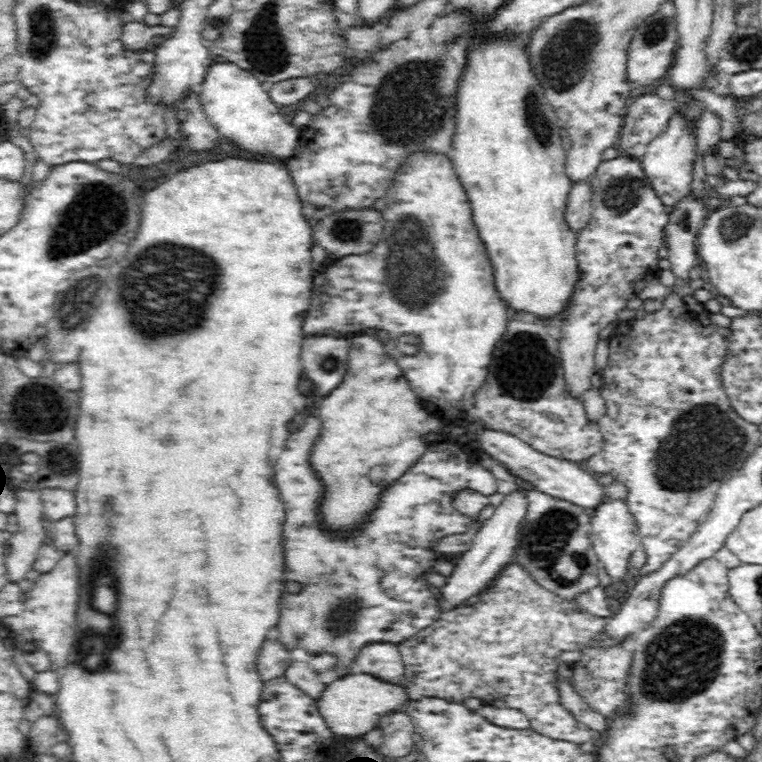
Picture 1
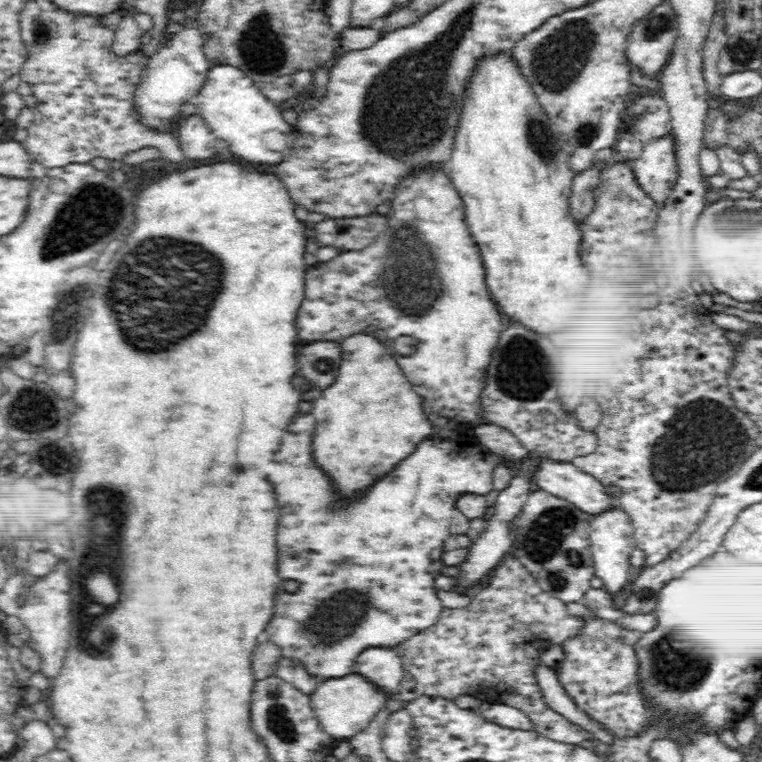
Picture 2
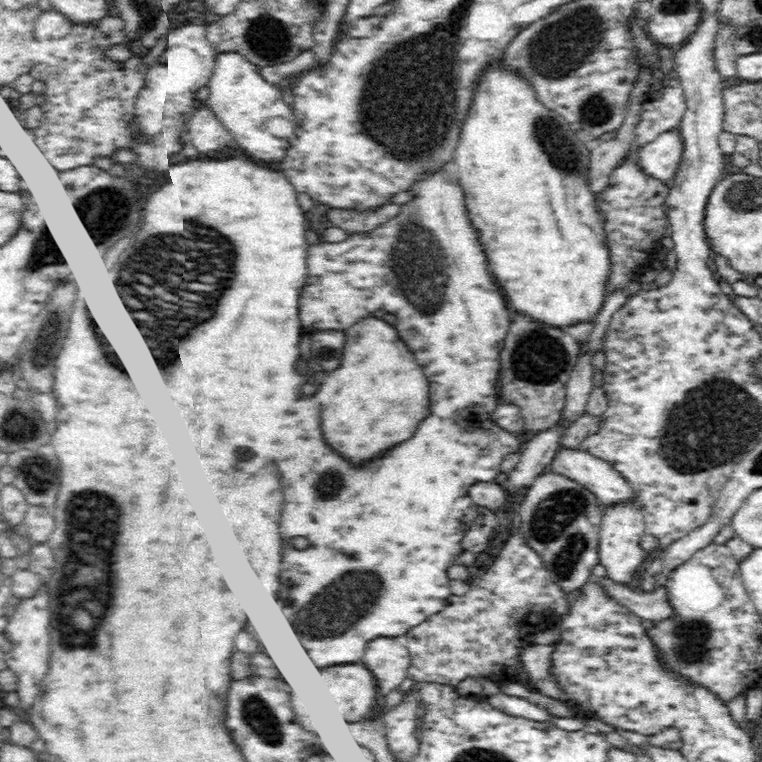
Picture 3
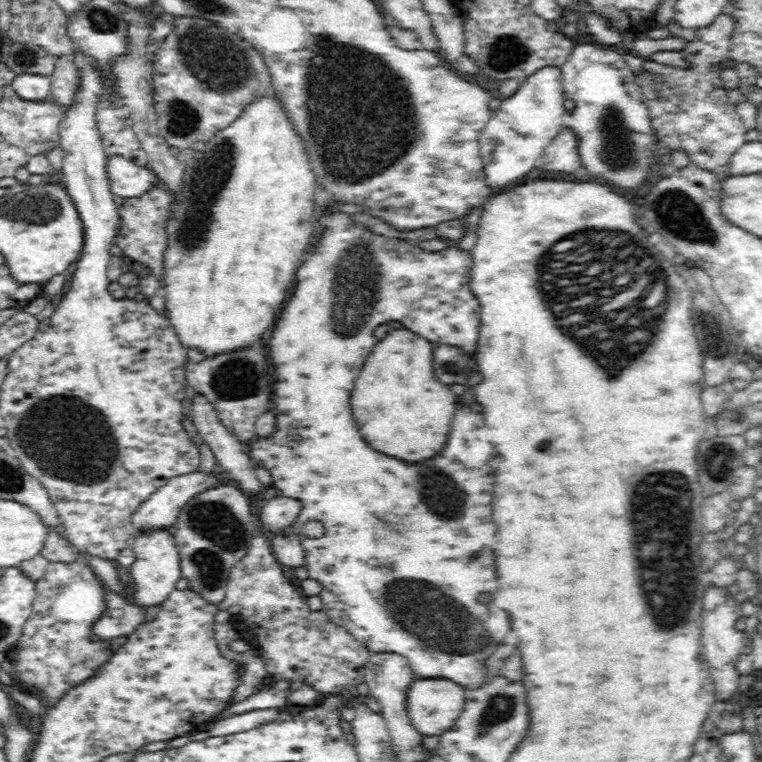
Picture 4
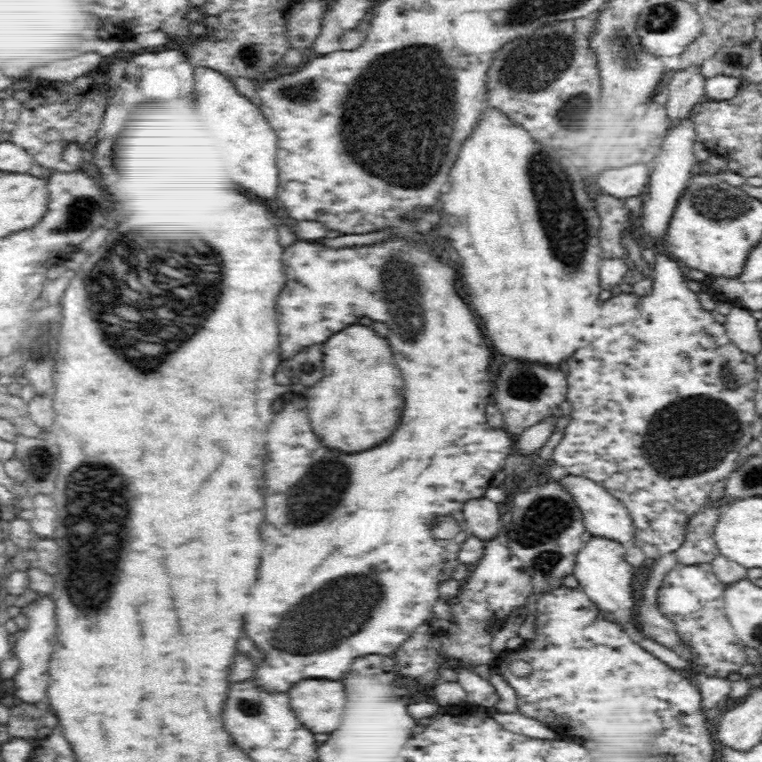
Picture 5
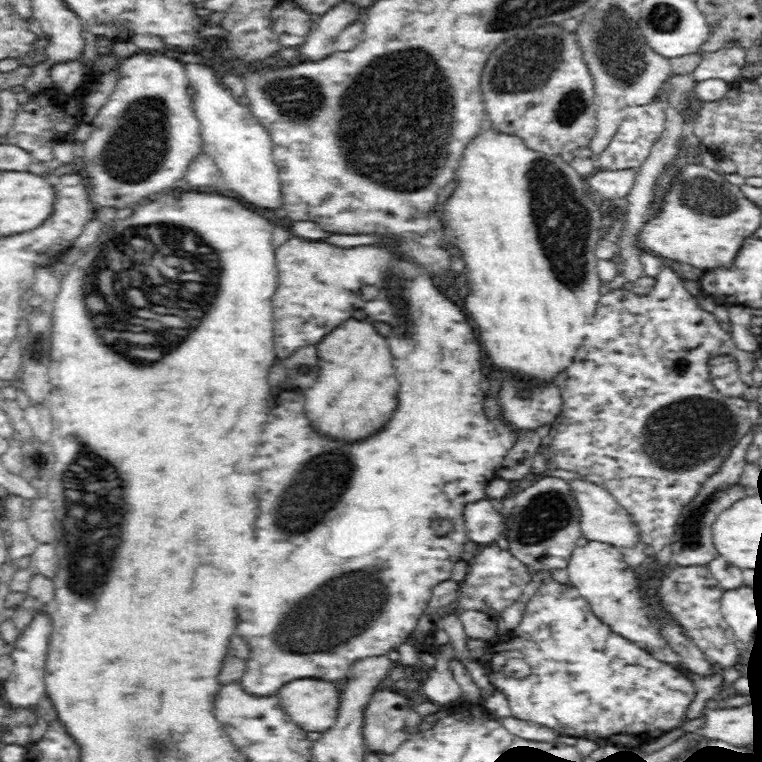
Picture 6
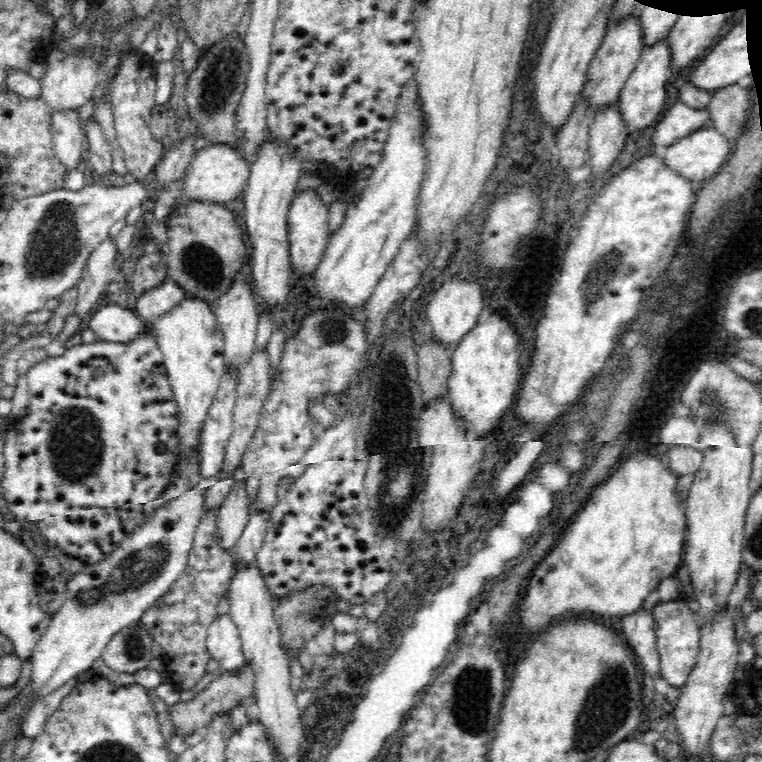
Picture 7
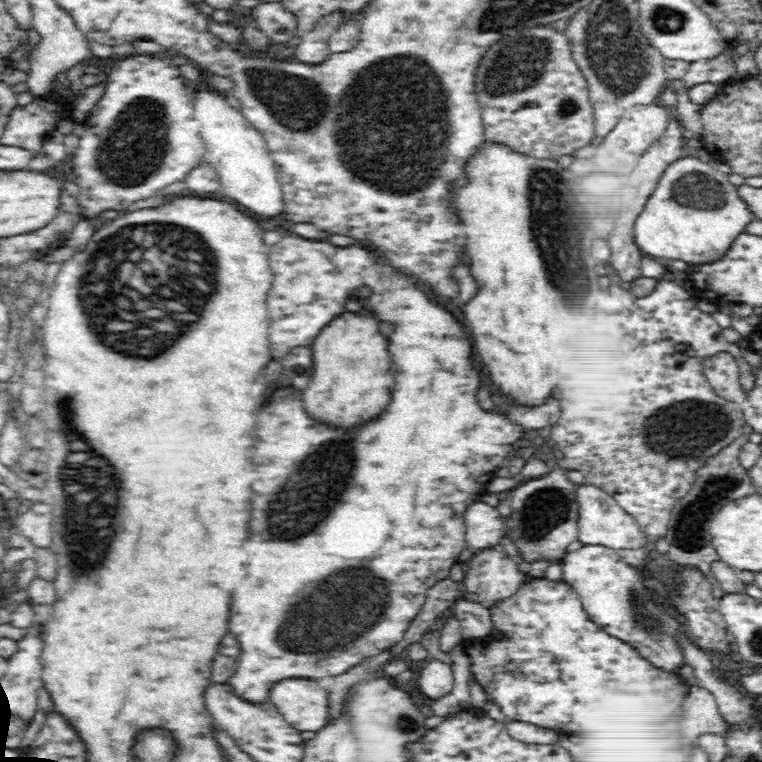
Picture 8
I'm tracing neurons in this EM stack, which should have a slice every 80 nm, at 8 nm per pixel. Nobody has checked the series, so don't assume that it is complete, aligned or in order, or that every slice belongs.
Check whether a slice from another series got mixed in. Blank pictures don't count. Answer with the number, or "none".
7

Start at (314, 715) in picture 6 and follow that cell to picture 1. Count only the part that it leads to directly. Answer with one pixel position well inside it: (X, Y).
(351, 707)

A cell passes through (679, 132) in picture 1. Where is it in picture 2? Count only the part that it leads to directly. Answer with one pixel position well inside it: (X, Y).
(655, 172)

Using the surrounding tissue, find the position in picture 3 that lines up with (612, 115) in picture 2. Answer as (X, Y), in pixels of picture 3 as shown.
(627, 98)

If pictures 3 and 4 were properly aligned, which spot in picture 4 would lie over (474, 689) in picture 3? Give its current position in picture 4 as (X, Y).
(294, 701)

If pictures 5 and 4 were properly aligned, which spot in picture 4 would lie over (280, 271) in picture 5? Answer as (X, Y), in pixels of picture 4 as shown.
(481, 271)

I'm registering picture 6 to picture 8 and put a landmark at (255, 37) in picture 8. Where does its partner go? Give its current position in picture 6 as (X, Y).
(255, 37)

